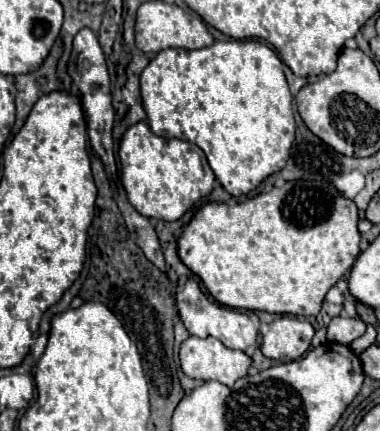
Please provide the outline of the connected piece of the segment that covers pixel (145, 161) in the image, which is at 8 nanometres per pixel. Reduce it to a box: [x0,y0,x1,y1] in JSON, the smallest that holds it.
[118,122,214,222]

